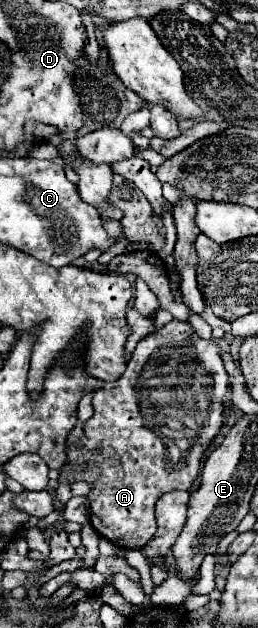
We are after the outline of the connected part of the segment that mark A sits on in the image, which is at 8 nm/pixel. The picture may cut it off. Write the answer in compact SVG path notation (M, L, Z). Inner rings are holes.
M171 319L165 327L161 327L157 333L151 333L147 335L145 339L141 339L127 363L127 369L125 373L113 381L113 383L105 383L99 391L95 391L93 395L93 417L89 421L85 421L85 435L83 439L79 439L73 447L67 447L67 463L69 467L73 469L73 475L69 477L69 481L89 481L93 483L93 489L89 493L89 499L91 499L91 517L89 517L89 523L95 527L95 531L103 537L107 537L111 543L115 543L117 547L123 547L123 549L141 549L143 545L147 545L147 541L155 535L157 531L157 523L155 523L155 501L173 491L173 489L183 489L183 491L189 491L193 481L199 477L199 471L201 471L201 461L203 461L203 455L211 449L211 443L213 439L221 433L223 429L223 419L225 419L225 399L227 399L227 393L231 391L231 385L229 385L229 375L225 371L225 365L223 365L223 359L221 359L221 345L219 345L221 339L201 339L193 327L185 321L179 321L179 319ZM167 417L177 417L185 427L183 429L171 429L167 425Z

